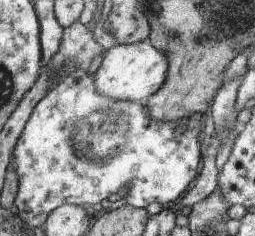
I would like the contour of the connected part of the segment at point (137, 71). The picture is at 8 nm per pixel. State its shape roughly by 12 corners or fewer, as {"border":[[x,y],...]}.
{"border":[[150,39],[117,44],[97,93],[145,101],[167,81],[169,57]]}

